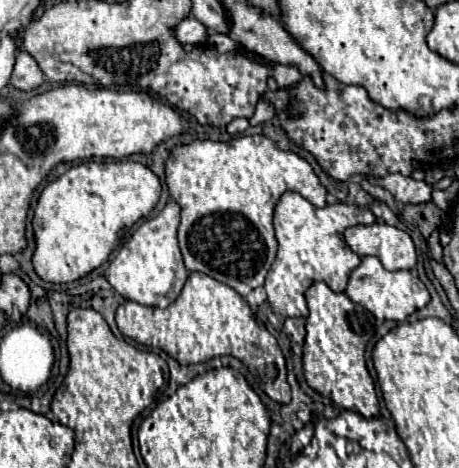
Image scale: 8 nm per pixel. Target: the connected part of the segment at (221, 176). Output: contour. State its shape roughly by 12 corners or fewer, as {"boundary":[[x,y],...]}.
{"boundary":[[262,135],[176,145],[186,269],[264,283],[284,191],[326,189]]}

